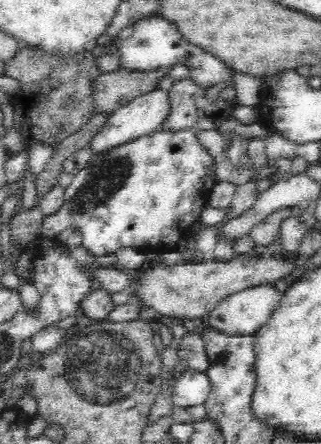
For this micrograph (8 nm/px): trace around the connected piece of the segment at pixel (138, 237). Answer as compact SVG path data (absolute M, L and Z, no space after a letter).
M193 129L177 130L177 132L172 130L158 130L151 135L137 137L110 149L93 153L86 167L79 170L77 174L74 174L71 184L65 188L61 210L57 214L53 214L53 216L42 218L41 236L45 238L56 238L65 228L72 227L82 234L82 246L89 254L92 254L96 258L115 253L121 248L135 248L142 250L144 253L155 252L161 254L176 251L179 240L185 239L189 237L189 234L192 234L193 224L196 224L200 220L201 212L203 212L203 208L205 208L207 202L207 196L209 196L209 191L218 182L215 174L215 163L213 162L215 162L215 159L209 154L209 149L201 145L197 131Z

